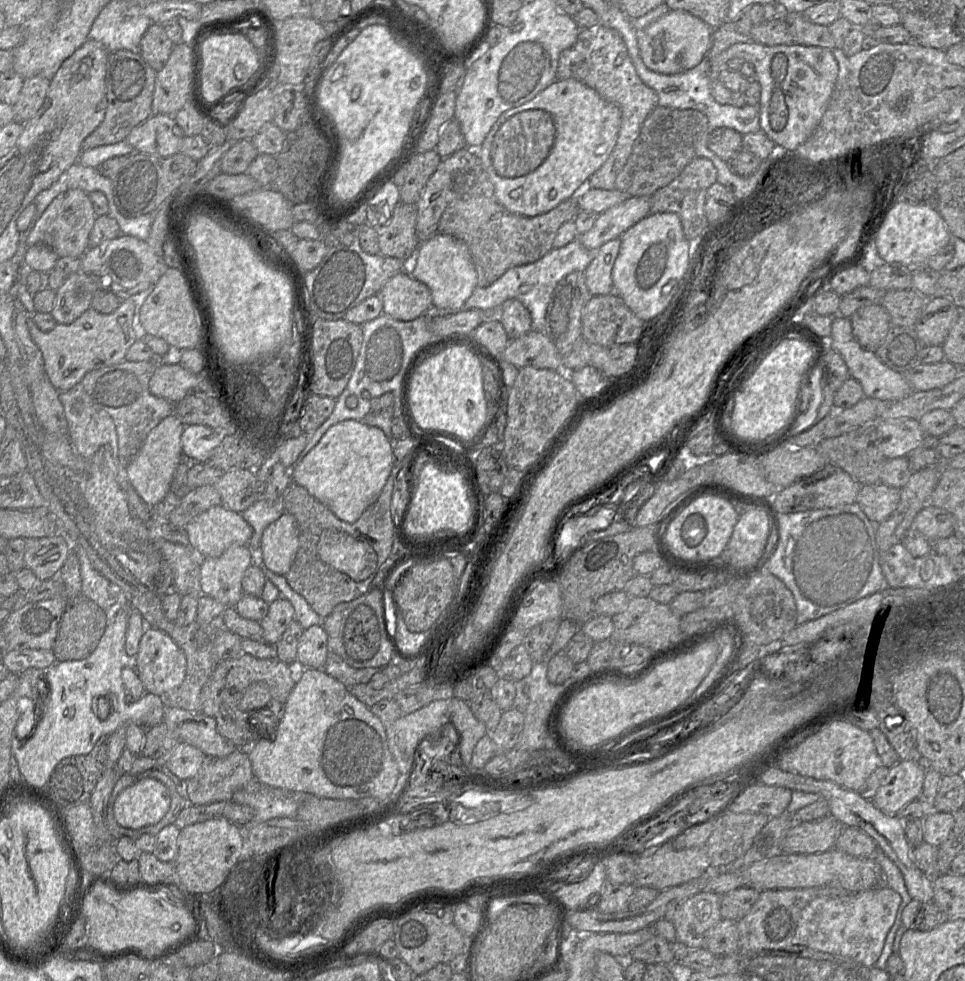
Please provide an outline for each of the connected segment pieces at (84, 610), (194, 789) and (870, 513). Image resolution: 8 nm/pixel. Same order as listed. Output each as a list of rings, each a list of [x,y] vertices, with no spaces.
[[[79,594],[70,599],[60,618],[52,648],[56,662],[79,661],[96,649],[107,627],[106,612]]]
[[[236,749],[224,758],[206,757],[198,773],[187,783],[187,803],[206,805],[231,801],[233,794],[254,784],[247,749]]]
[[[877,483],[862,485],[856,503],[872,522],[879,524],[896,510],[900,499],[900,488]]]

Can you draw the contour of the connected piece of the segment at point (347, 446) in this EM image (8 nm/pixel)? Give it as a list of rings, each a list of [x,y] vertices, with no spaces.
[[[344,420],[331,426],[322,436],[319,442],[315,445],[315,447],[312,448],[301,461],[298,461],[297,459],[297,463],[290,471],[290,478],[293,483],[305,488],[312,497],[327,506],[337,518],[347,523],[354,523],[359,519],[366,508],[368,508],[368,506],[376,501],[388,477],[391,474],[394,474],[394,458],[392,451],[393,437],[392,440],[389,440],[381,429],[373,426],[368,426],[363,423],[362,420]]]

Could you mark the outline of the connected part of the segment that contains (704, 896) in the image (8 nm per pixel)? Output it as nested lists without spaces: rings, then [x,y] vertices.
[[[702,891],[677,906],[669,915],[676,929],[676,940],[689,949],[703,946],[707,931],[722,919],[722,896]]]

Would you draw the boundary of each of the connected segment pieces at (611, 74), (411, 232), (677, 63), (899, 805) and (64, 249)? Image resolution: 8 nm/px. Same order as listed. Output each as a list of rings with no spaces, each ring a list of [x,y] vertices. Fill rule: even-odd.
[[[602,25],[580,30],[576,43],[560,53],[556,81],[569,79],[595,90],[621,112],[621,125],[613,151],[585,182],[585,187],[614,190],[616,177],[627,163],[645,119],[658,106],[658,95],[639,78],[620,34]]]
[[[399,202],[386,225],[375,228],[379,253],[403,261],[414,260],[419,246],[415,234],[416,206]]]
[[[669,10],[667,14],[638,32],[641,59],[648,69],[659,74],[673,75],[691,70],[708,54],[713,31],[707,23],[689,12]]]
[[[899,761],[893,767],[889,768],[888,774],[881,782],[874,798],[873,804],[888,815],[897,815],[908,803],[917,800],[919,797],[927,767],[923,763],[912,761]]]
[[[70,189],[53,199],[30,230],[26,244],[45,244],[59,257],[80,258],[88,248],[88,238],[96,215],[88,193],[81,189]]]

